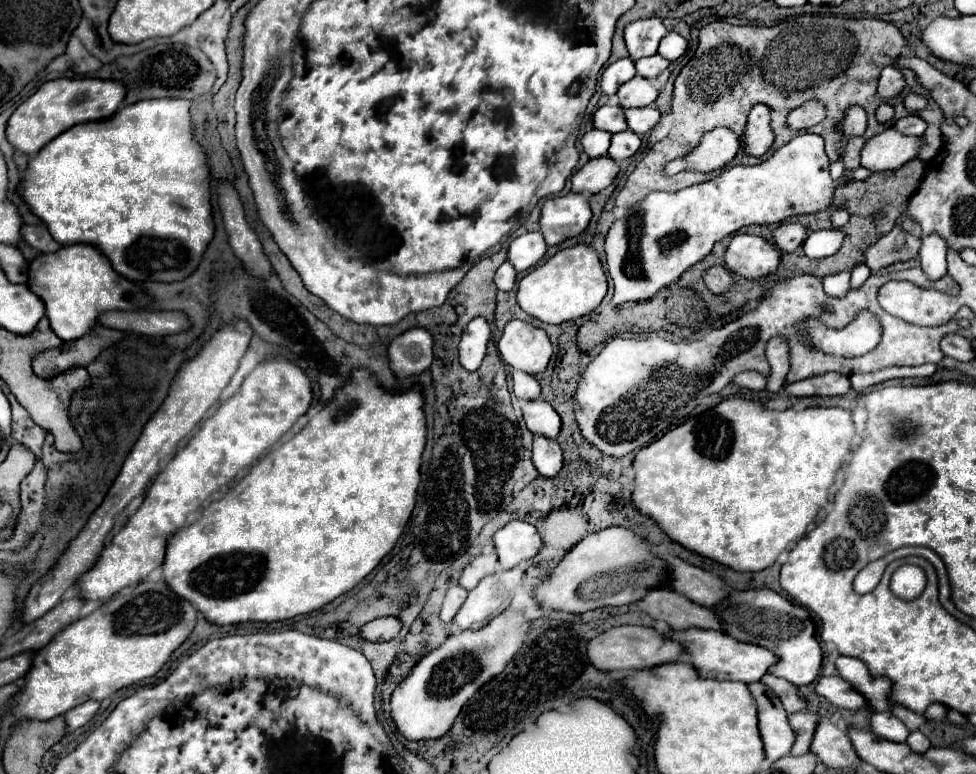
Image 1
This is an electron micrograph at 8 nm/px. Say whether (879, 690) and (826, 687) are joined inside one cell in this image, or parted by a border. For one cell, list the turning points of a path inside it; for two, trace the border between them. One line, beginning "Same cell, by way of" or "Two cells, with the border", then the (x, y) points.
Two cells, with the border (836, 673), (843, 680), (847, 680), (863, 696), (866, 703)

